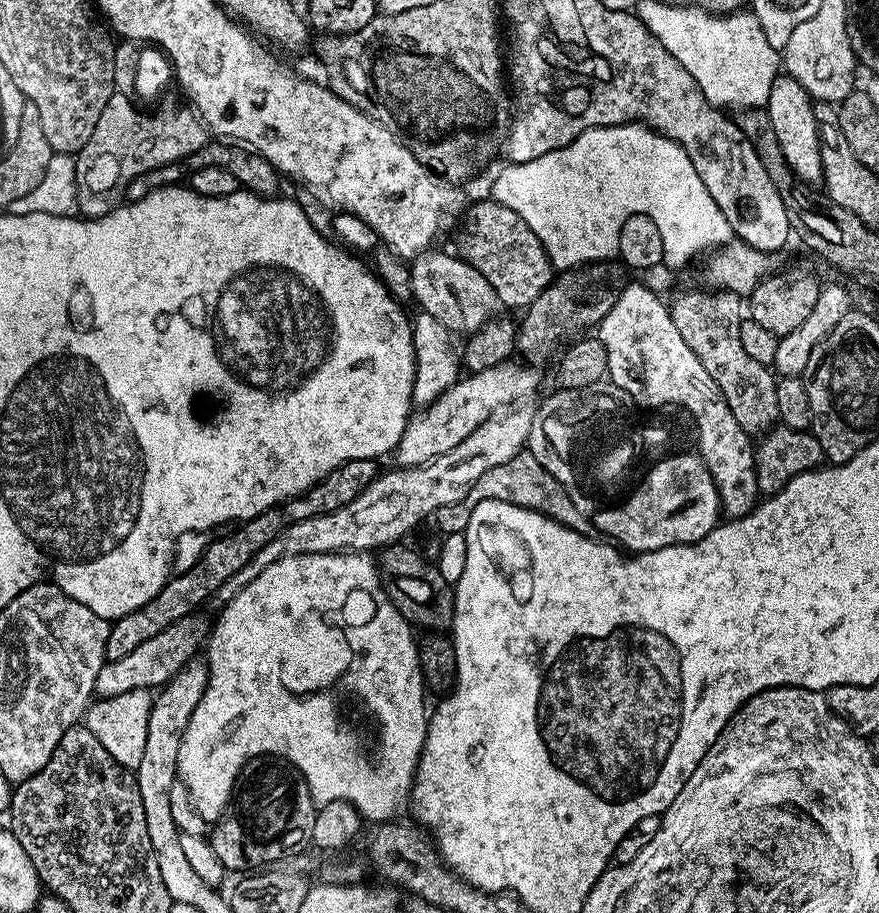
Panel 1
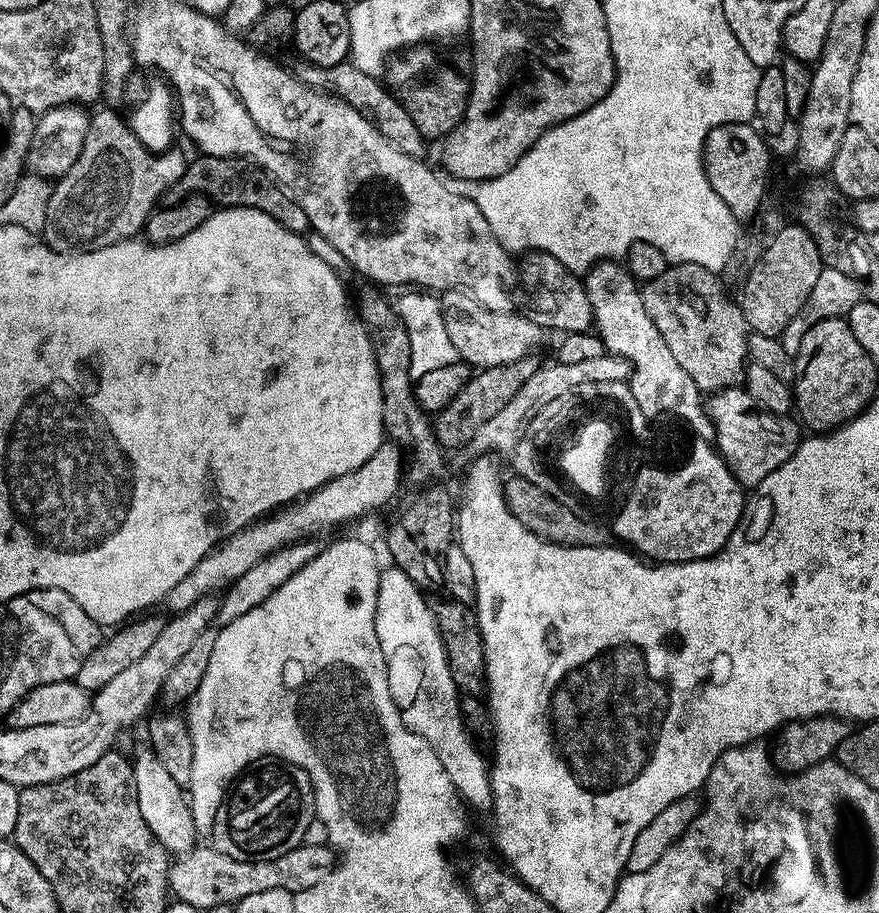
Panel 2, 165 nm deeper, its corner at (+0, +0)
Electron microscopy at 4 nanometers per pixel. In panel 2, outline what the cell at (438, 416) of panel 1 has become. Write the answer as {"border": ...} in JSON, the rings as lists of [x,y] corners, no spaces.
{"border":[[[395,443],[381,444],[378,450],[374,450],[374,454],[370,454],[370,458],[366,458],[366,462],[362,462],[362,466],[358,466],[358,470],[350,470],[346,474],[335,476],[316,491],[309,492],[307,496],[273,511],[217,544],[211,552],[205,554],[202,562],[198,562],[198,566],[194,566],[190,574],[186,574],[186,578],[182,578],[182,582],[178,582],[178,586],[174,586],[174,590],[170,590],[166,598],[169,613],[184,612],[190,606],[194,606],[198,598],[219,593],[242,574],[246,574],[246,570],[250,570],[250,566],[254,566],[262,558],[279,548],[284,548],[287,544],[295,544],[319,533],[316,532],[319,528],[348,524],[351,520],[390,503],[392,495],[400,488],[400,476],[402,480],[406,472],[406,460],[403,455],[400,457],[399,451],[401,452],[401,449]]]}

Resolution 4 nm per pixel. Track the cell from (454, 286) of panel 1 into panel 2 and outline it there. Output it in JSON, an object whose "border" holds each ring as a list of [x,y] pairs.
{"border":[[[448,290],[439,297],[440,311],[444,313],[444,325],[457,351],[459,359],[473,369],[501,368],[531,357],[540,344],[542,330],[531,315],[516,316],[512,312],[486,310],[463,290]]]}

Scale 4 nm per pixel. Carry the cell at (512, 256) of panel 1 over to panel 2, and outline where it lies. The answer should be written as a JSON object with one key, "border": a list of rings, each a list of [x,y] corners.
{"border":[[[535,250],[523,257],[518,264],[518,284],[528,295],[528,308],[532,320],[541,330],[557,328],[560,334],[587,332],[593,327],[592,307],[585,281],[572,272],[558,258],[548,252]]]}

